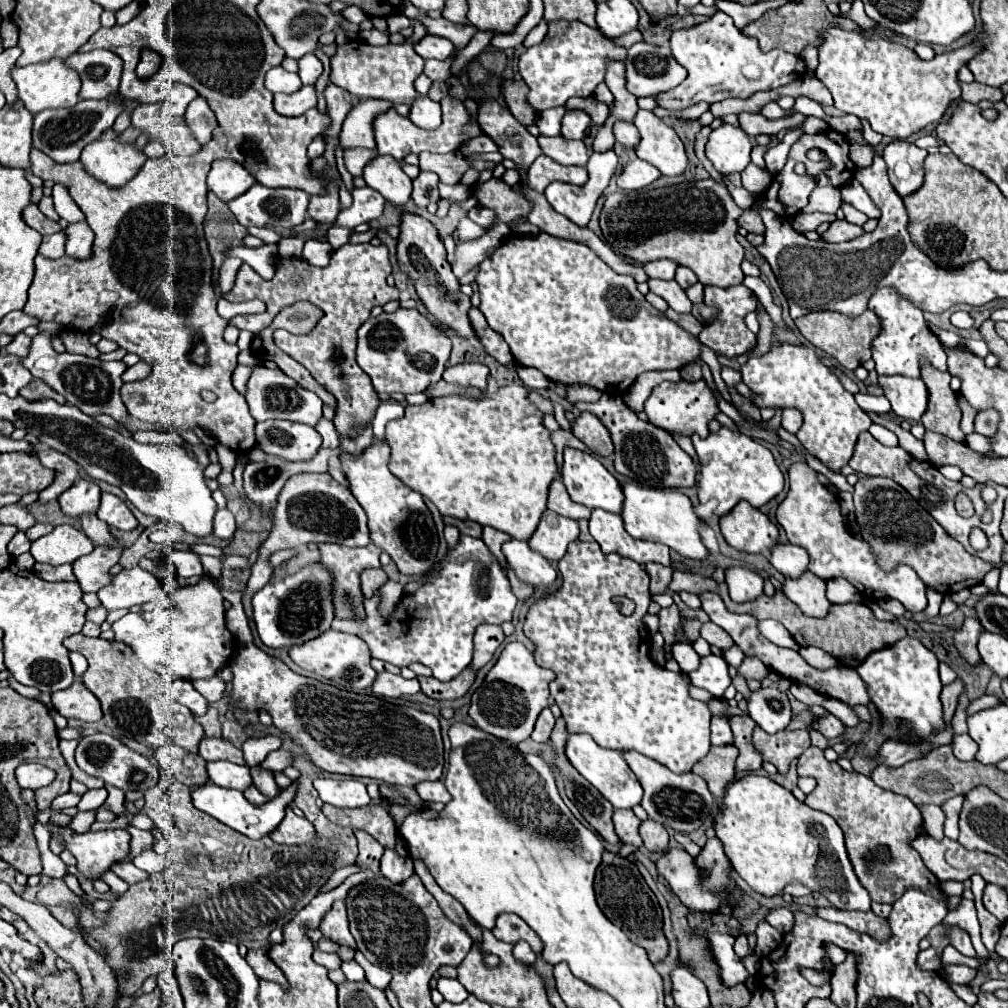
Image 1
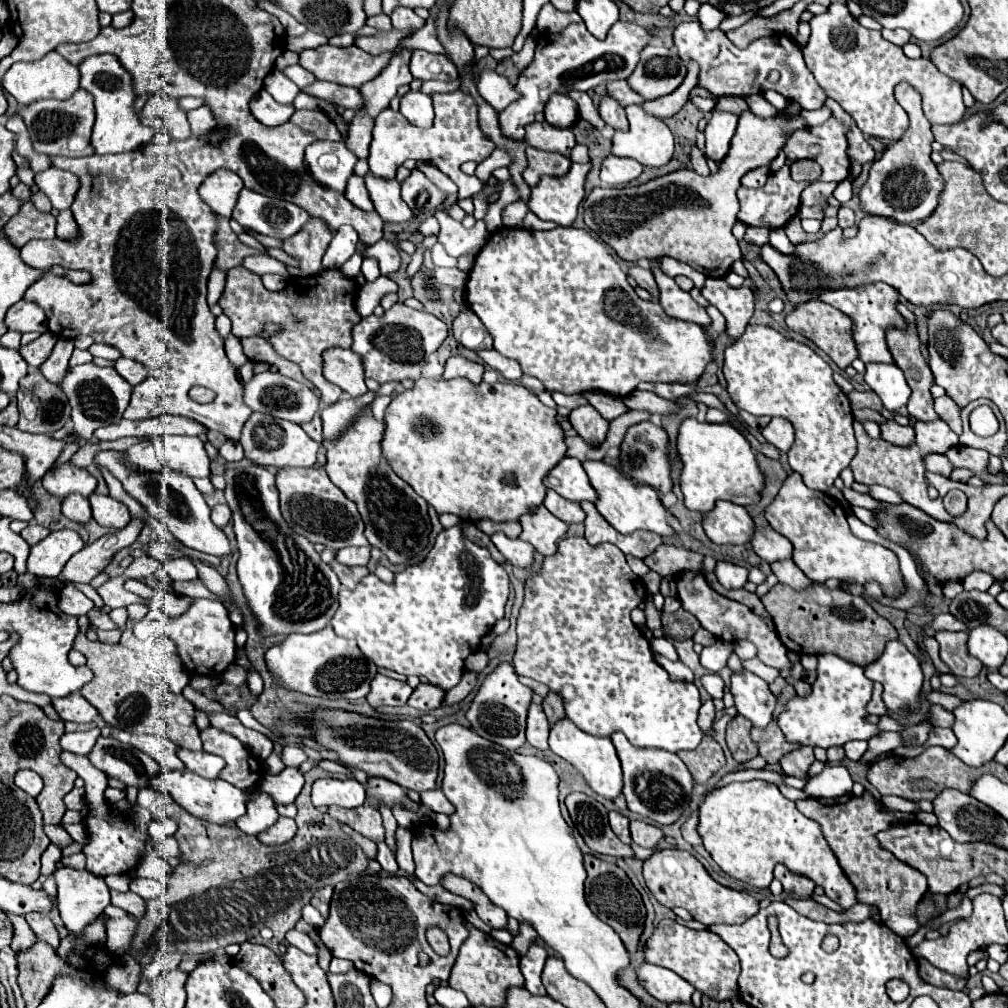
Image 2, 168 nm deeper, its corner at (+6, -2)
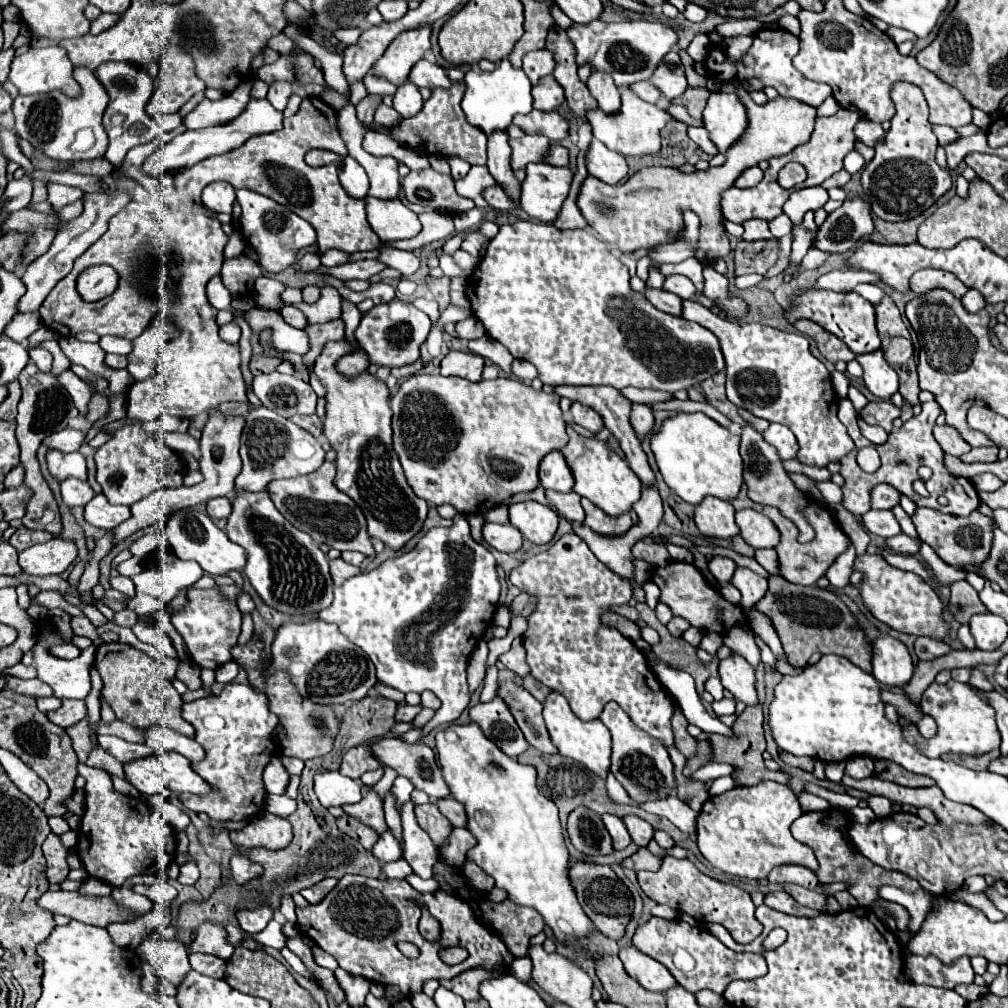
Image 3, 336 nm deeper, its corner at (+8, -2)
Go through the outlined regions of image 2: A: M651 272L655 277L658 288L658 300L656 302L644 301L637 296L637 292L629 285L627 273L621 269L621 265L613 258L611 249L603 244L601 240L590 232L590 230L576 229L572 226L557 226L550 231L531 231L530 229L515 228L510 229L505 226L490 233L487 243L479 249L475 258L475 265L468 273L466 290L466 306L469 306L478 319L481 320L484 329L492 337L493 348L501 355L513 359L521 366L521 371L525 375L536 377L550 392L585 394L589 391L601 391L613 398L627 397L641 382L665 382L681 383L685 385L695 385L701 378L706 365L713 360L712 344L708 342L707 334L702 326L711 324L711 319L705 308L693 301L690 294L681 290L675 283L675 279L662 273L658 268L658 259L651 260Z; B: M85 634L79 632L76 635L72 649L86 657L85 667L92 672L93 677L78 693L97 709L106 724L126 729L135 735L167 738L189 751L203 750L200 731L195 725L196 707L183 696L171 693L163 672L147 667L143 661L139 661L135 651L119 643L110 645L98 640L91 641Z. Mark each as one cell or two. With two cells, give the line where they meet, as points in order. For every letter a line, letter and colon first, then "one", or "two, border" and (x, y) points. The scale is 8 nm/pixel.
A: two, border (657, 301), (671, 316), (680, 320), (695, 322), (701, 326)
B: one

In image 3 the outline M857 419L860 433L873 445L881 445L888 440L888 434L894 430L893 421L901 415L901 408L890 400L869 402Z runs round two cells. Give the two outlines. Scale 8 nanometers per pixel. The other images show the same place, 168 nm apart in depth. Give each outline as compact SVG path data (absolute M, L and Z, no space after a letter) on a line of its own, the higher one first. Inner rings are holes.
M880 400L867 403L860 413L860 417L869 425L882 427L887 434L890 434L895 428L893 421L901 415L901 408L890 403L890 400Z
M859 417L857 422L860 427L860 433L869 439L873 445L881 445L888 440L887 431L882 429L882 427L869 425L862 417Z

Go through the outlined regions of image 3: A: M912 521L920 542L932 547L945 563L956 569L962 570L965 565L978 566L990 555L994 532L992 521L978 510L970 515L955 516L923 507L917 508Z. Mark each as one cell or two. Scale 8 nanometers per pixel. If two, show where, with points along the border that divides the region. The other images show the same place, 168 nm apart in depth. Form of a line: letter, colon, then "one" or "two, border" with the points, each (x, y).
A: one

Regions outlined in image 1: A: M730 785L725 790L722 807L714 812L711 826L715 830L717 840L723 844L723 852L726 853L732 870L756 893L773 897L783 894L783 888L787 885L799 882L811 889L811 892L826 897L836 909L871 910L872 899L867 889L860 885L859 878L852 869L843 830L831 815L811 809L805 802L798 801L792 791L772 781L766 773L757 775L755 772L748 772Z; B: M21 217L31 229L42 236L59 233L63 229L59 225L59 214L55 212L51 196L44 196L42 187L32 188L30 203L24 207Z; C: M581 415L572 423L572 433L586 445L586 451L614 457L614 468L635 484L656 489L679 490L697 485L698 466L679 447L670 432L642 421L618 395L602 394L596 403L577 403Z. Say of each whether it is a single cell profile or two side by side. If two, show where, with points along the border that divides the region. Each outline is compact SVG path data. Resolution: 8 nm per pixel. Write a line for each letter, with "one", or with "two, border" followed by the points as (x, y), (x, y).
A: one
B: two, border (44, 196), (38, 201), (38, 208), (49, 218), (58, 222)
C: two, border (581, 412), (583, 410), (592, 412), (609, 431), (613, 443), (613, 455)

